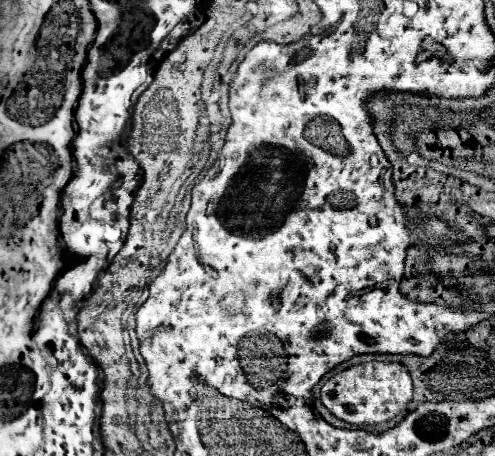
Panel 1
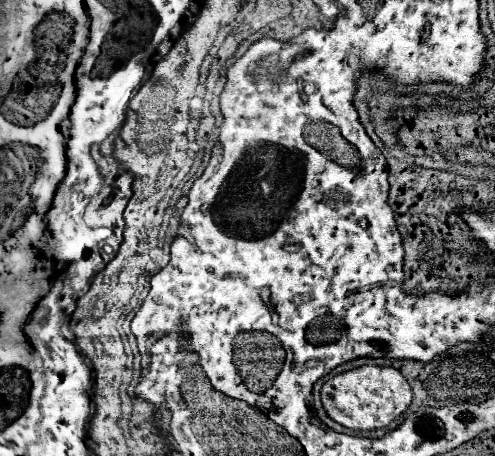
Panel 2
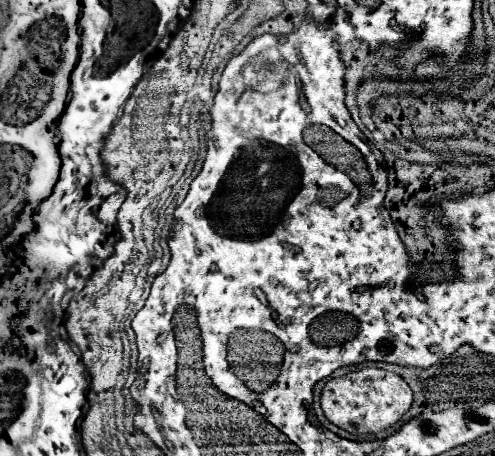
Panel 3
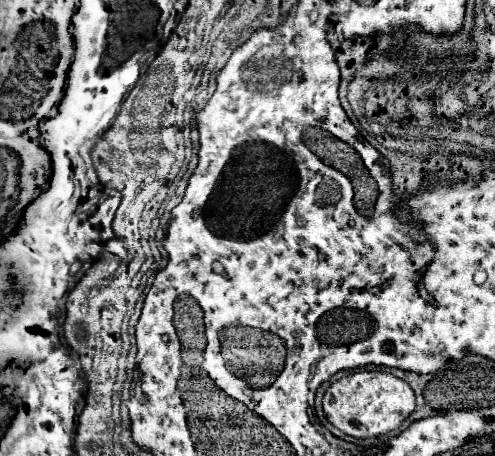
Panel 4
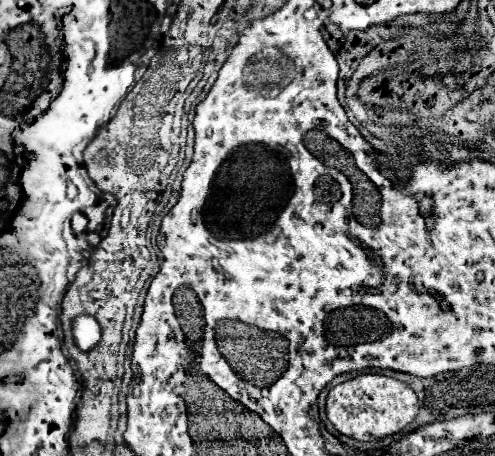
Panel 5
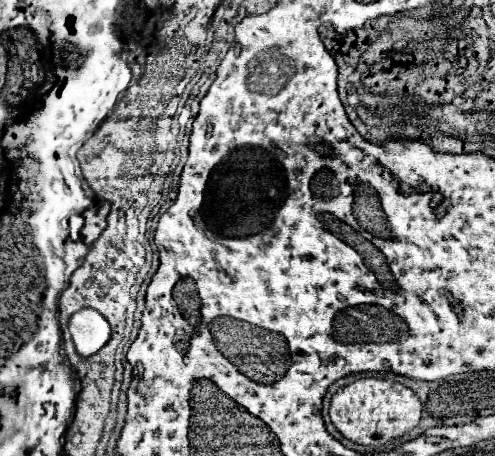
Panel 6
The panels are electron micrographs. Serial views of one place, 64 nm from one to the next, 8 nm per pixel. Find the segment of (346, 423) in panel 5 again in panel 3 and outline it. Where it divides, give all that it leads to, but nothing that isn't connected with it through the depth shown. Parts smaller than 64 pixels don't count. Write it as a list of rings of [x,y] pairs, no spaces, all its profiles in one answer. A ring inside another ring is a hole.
[[[364,368],[342,378],[332,378],[322,390],[322,410],[338,428],[364,436],[392,428],[412,406],[412,390],[398,376],[380,368]]]

